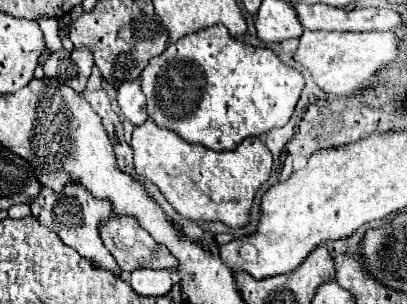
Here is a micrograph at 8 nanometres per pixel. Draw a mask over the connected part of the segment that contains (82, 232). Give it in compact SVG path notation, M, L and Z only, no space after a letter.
M66 186L64 192L58 196L48 188L42 188L42 194L38 194L38 198L34 198L34 202L30 202L30 210L32 216L38 218L38 222L50 230L54 230L62 242L66 242L68 246L72 246L74 250L78 250L78 254L82 258L88 258L94 266L102 268L102 270L110 270L112 274L122 274L122 270L118 270L114 258L108 254L106 246L102 244L100 238L100 224L106 222L106 218L112 216L112 208L110 202L94 198L92 194L88 194L88 190L84 186Z

